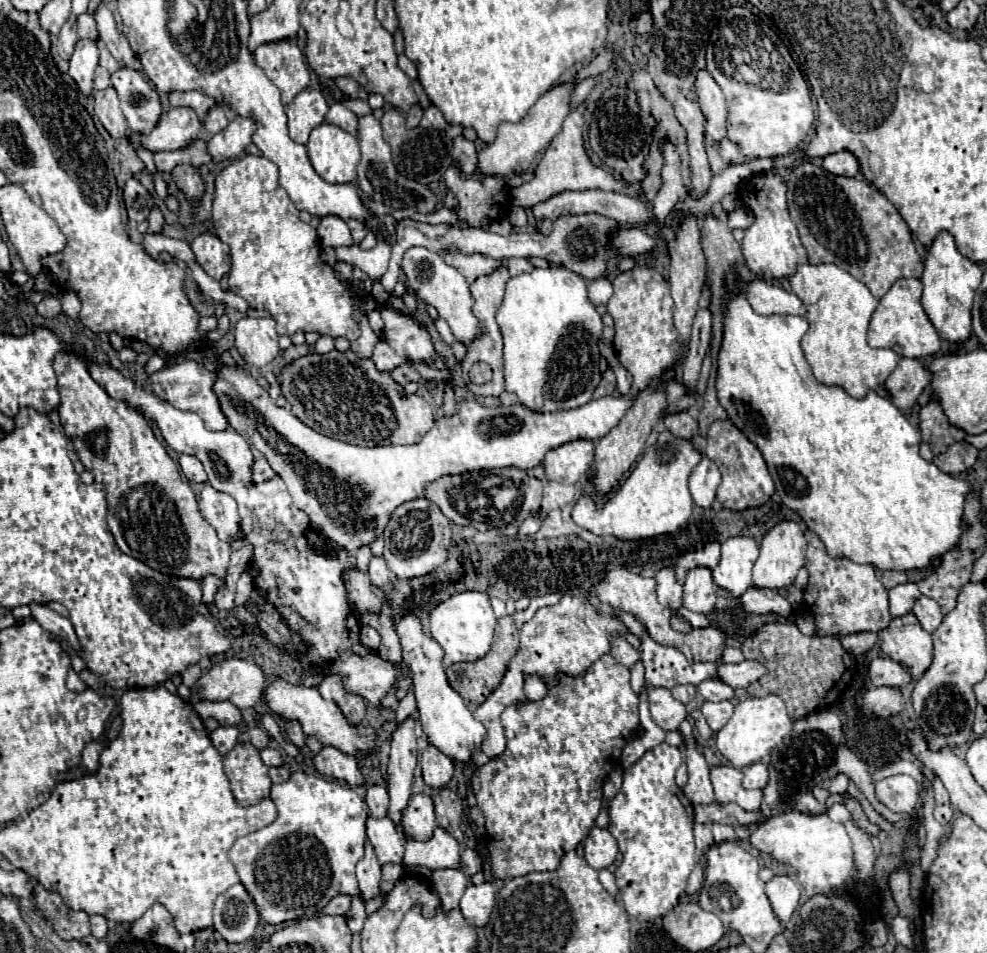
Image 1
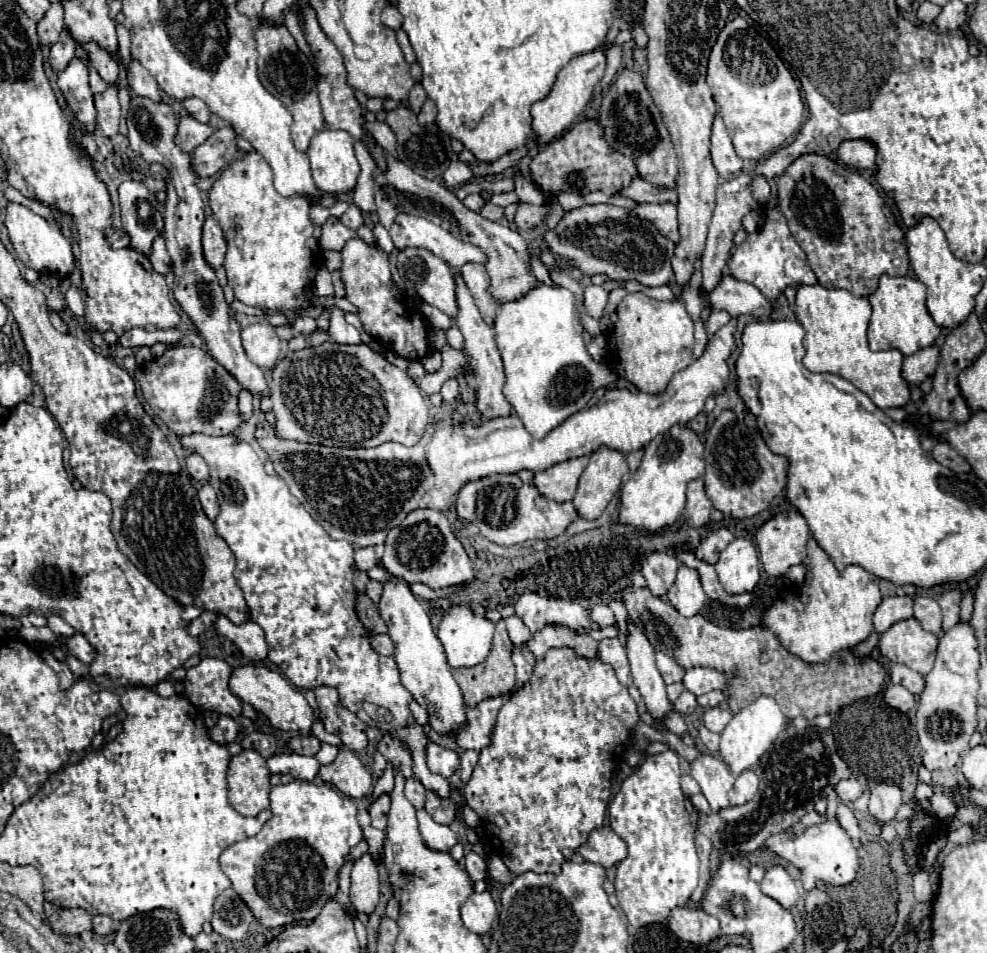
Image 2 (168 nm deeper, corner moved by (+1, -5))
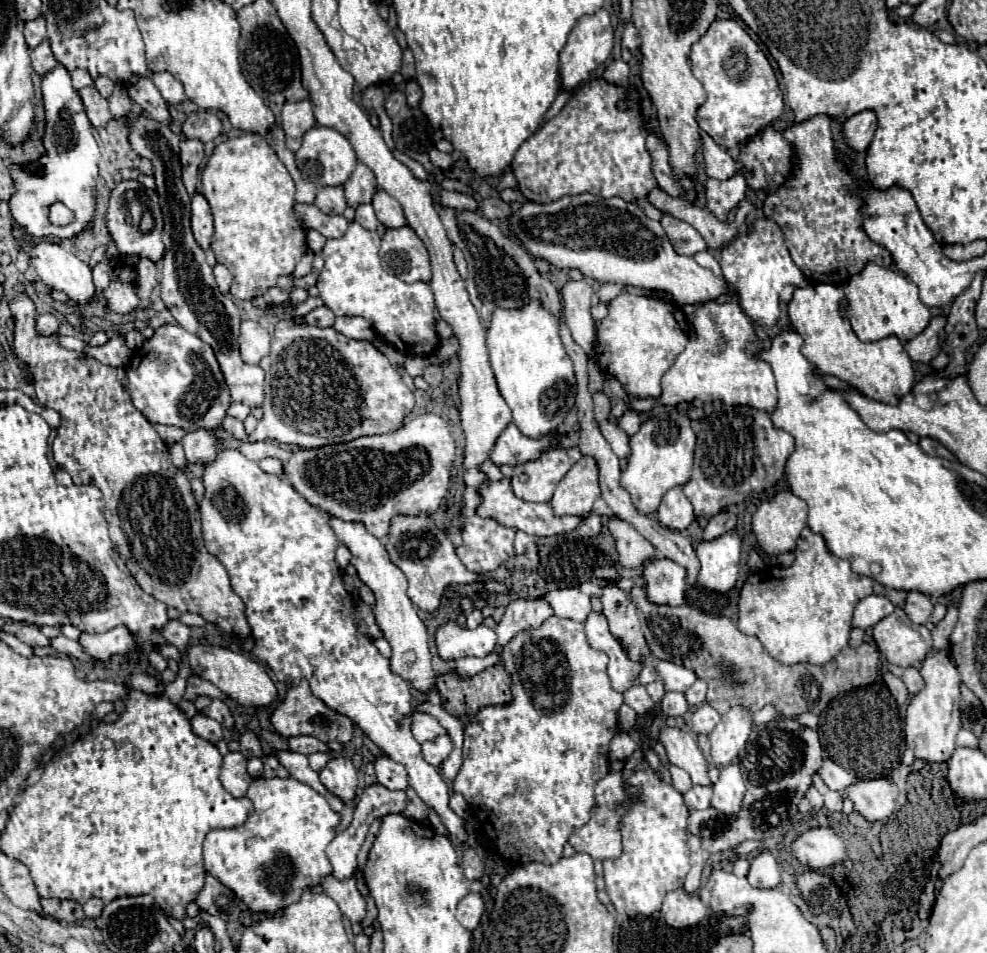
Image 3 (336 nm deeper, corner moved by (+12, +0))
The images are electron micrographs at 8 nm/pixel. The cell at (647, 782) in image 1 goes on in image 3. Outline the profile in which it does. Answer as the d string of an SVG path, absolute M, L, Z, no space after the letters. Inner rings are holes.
M641 750L627 760L625 778L629 784L639 786L643 794L635 800L633 810L621 820L623 854L617 860L603 862L605 892L617 912L629 916L651 916L661 908L661 902L669 890L683 886L691 868L687 846L689 810L683 796L649 768Z

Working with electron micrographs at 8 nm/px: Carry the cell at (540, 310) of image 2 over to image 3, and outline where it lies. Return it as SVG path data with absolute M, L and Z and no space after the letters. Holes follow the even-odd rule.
M529 302L521 310L495 310L487 330L487 348L499 392L511 408L521 434L543 438L555 432L575 404L575 374L553 314L537 302Z

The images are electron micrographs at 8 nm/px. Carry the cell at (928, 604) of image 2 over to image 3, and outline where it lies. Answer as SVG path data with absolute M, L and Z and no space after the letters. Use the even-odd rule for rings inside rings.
M909 592L907 604L905 604L905 614L911 618L915 624L925 624L933 612L933 602L929 596L921 592Z

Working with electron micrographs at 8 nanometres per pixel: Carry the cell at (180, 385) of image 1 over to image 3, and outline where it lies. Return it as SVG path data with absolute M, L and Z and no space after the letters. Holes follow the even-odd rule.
M179 324L155 328L153 336L133 350L127 370L131 402L149 422L177 426L183 430L219 428L229 408L229 388L209 344Z

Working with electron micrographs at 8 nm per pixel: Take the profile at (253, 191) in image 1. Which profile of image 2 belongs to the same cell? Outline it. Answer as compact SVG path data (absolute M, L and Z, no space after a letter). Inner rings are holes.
M252 151L230 163L208 191L212 217L228 241L224 259L228 285L234 289L234 297L244 305L318 319L322 311L330 311L330 307L316 303L316 295L308 297L314 275L322 265L322 251L312 235L308 217L310 203L304 197L282 197L274 189L272 177L274 173L266 159Z

